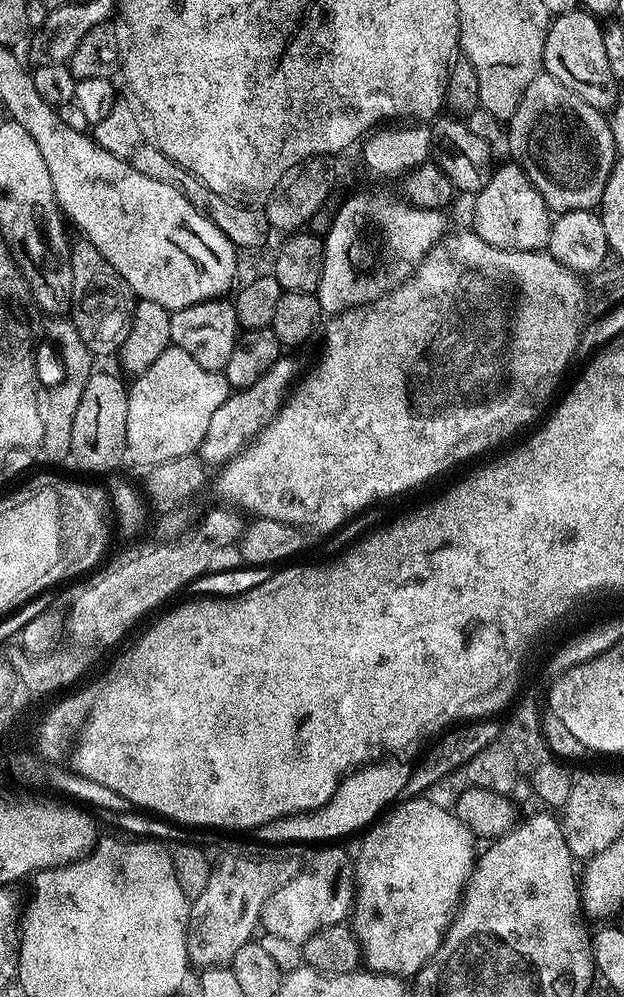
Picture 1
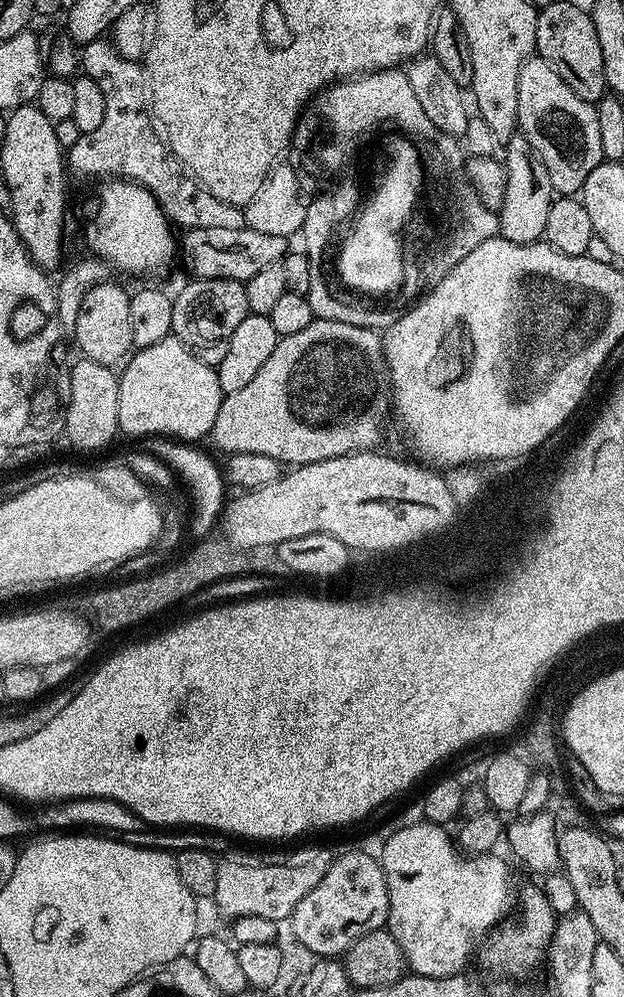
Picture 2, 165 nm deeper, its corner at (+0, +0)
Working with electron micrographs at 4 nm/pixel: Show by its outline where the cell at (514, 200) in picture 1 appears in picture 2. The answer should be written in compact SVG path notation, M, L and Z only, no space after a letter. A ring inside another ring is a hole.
M522 135L511 136L506 141L502 163L506 170L506 194L499 210L499 235L510 242L534 244L544 236L546 218L550 214L550 206L554 199L554 189L550 182L550 174L546 174L546 166L538 158L538 154L530 146L530 142Z

